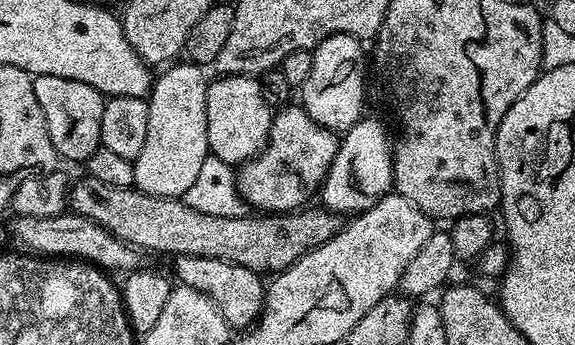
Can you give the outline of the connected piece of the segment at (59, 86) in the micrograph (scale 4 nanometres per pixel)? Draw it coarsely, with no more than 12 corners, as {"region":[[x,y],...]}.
{"region":[[37,76],[50,142],[61,161],[102,146],[105,97],[74,78]]}

